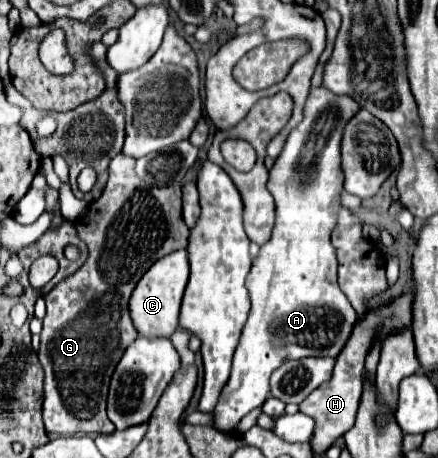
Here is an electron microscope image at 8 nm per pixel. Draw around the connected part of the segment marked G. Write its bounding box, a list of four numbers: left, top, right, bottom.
[39,154,189,435]

